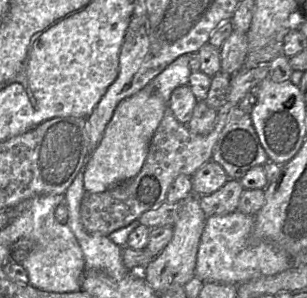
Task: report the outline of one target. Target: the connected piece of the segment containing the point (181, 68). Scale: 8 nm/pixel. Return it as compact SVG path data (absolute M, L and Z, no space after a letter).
M184 54L176 58L150 82L166 104L177 87L188 85L191 74L188 66L189 55Z

